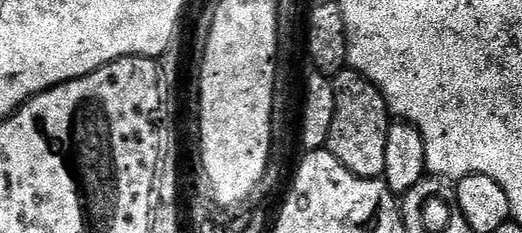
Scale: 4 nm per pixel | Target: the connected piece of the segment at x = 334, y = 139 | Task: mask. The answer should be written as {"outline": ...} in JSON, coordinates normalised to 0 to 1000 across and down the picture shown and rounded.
{"outline":[[[672,300],[642,330],[644,468],[632,524],[632,575],[625,644],[688,773],[724,773],[739,730],[739,575],[747,485],[736,459],[728,399]]]}

